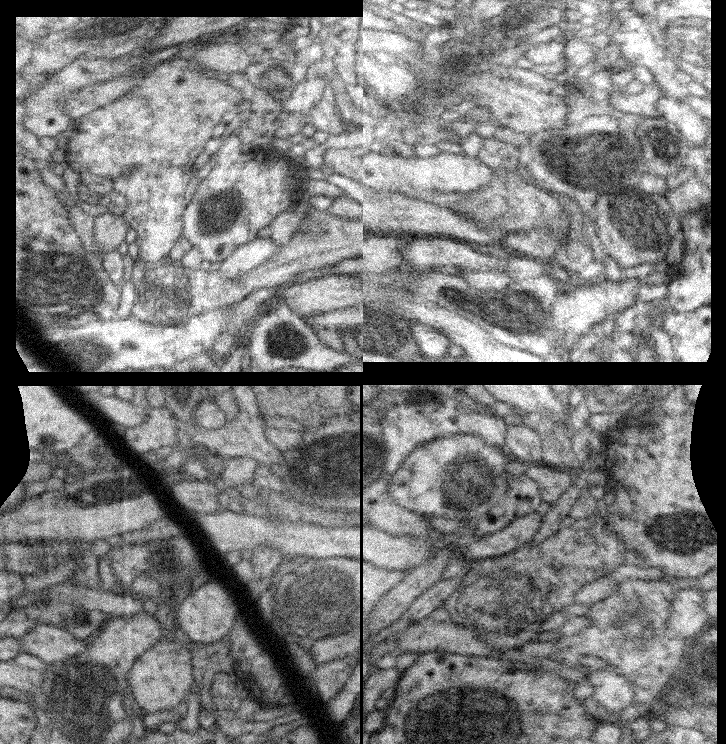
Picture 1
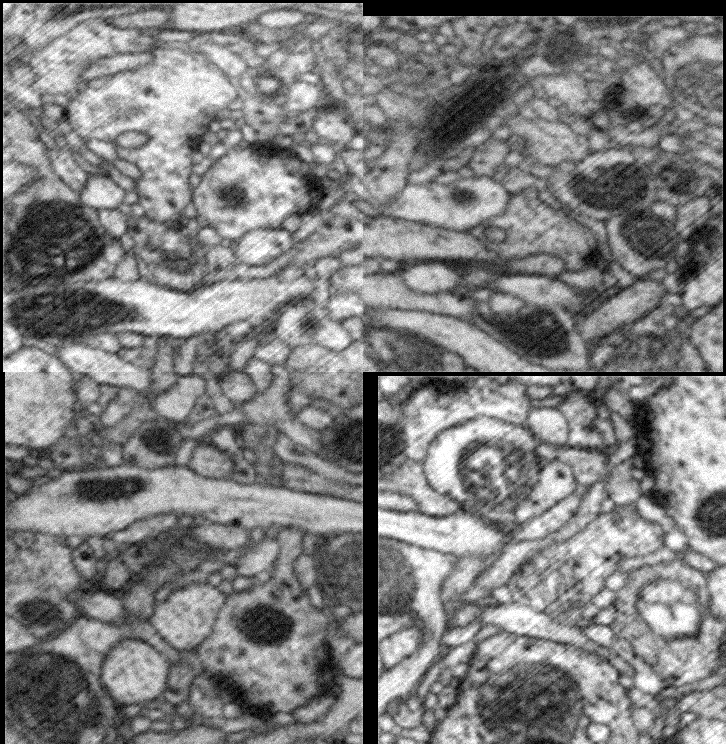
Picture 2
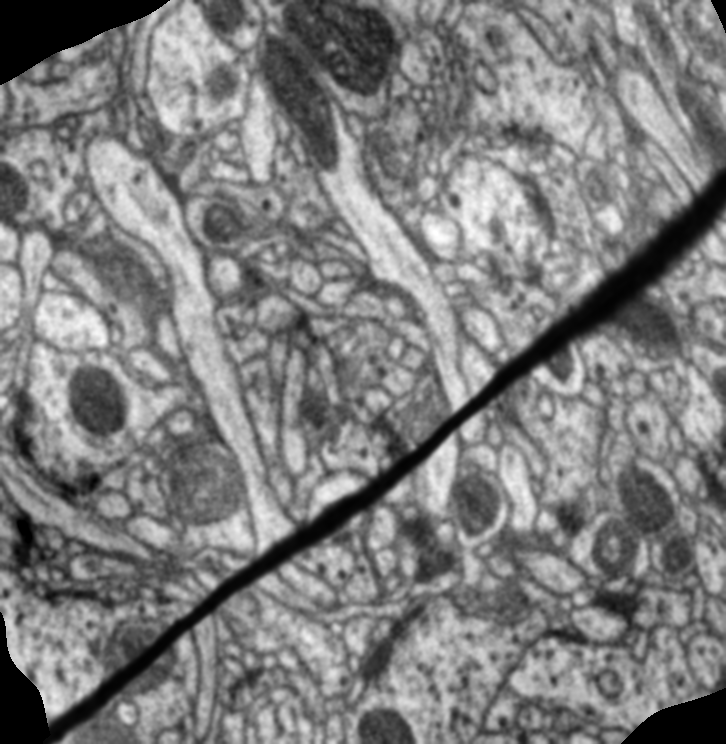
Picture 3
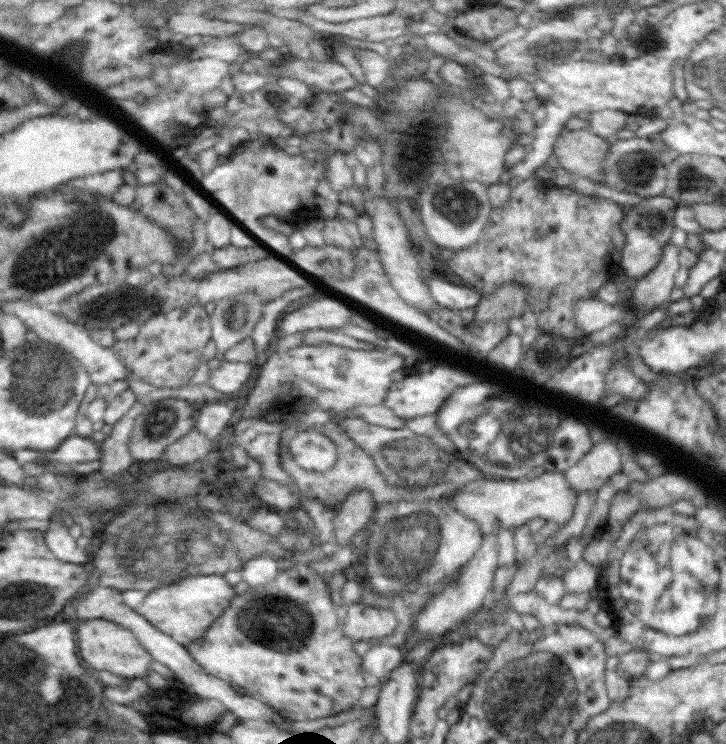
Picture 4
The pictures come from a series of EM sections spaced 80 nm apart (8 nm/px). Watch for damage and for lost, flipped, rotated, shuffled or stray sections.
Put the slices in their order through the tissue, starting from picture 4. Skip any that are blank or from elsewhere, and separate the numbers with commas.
4, 3, 2, 1

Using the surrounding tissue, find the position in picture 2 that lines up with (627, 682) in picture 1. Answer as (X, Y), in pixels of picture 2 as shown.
(659, 670)

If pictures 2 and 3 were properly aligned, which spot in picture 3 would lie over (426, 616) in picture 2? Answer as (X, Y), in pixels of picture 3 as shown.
(184, 541)

